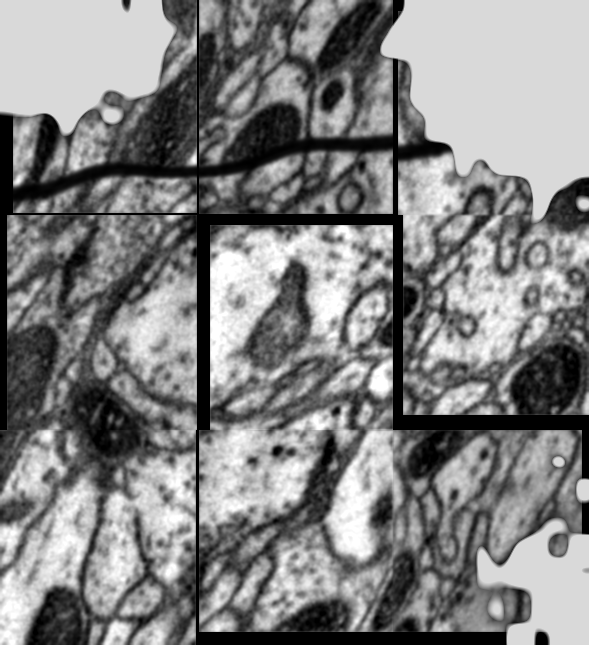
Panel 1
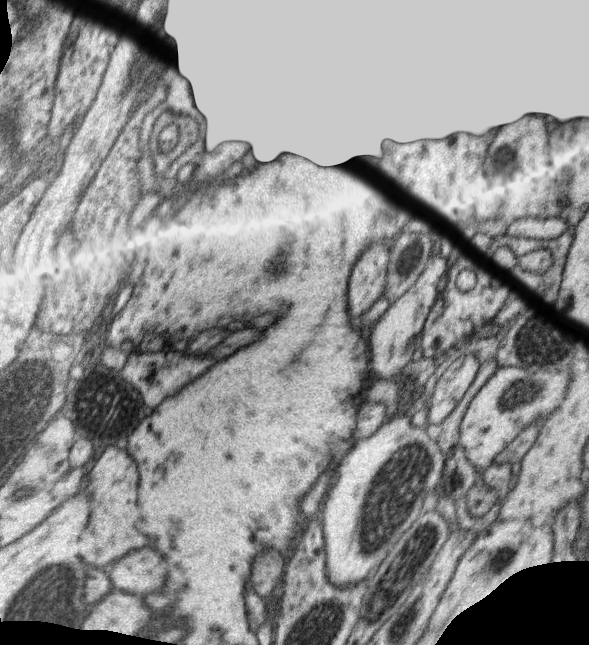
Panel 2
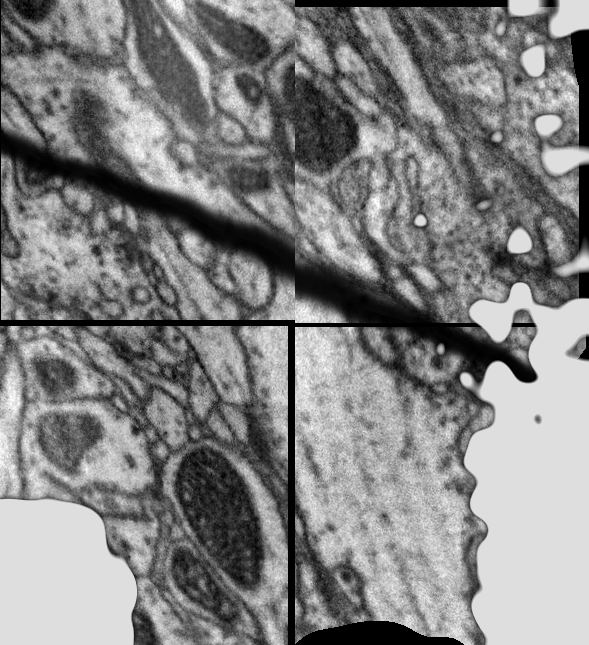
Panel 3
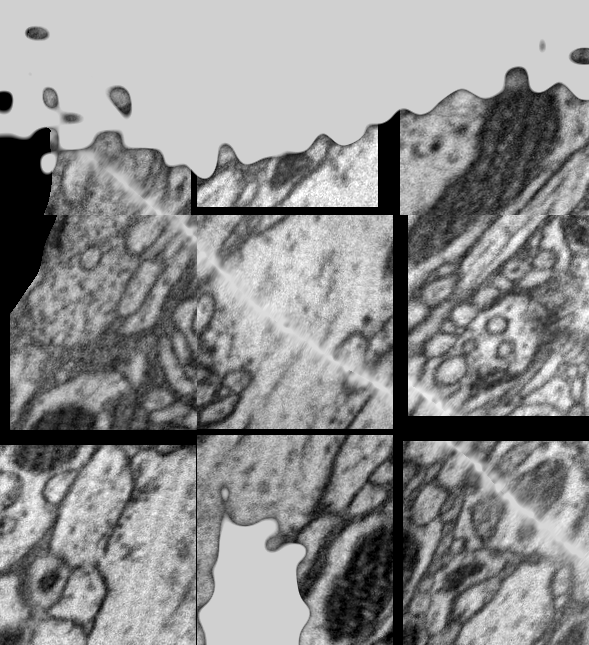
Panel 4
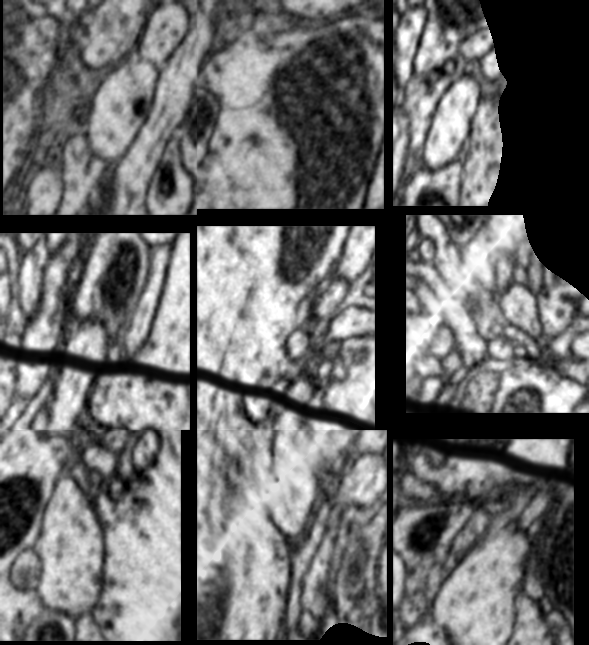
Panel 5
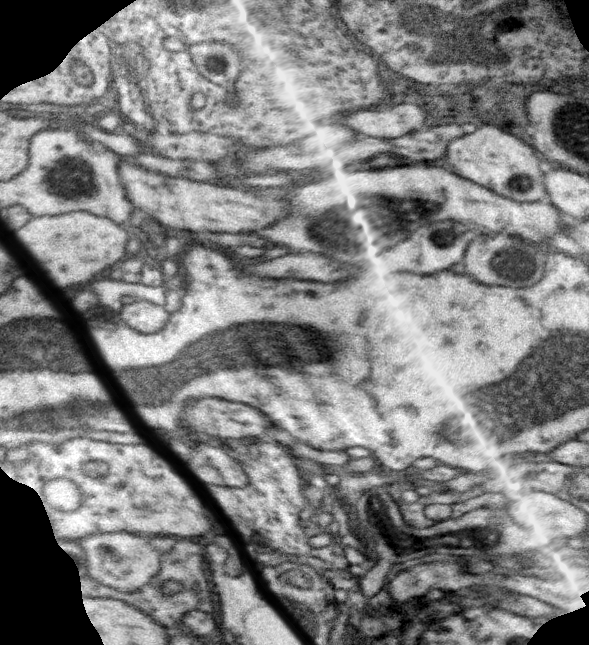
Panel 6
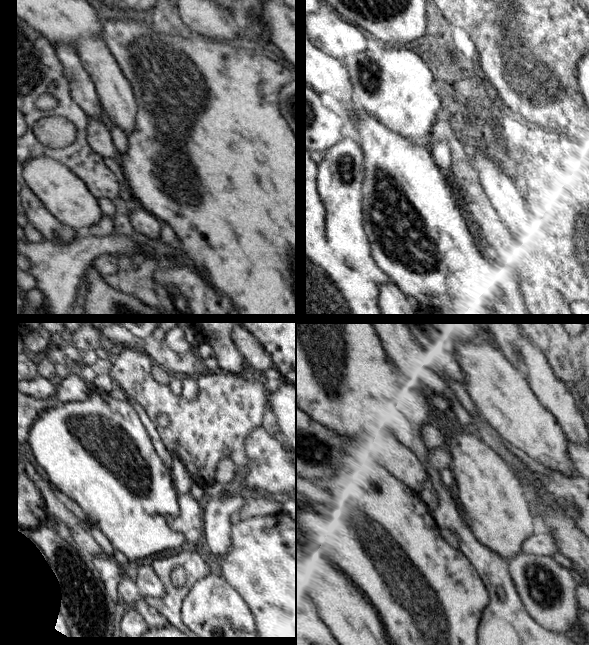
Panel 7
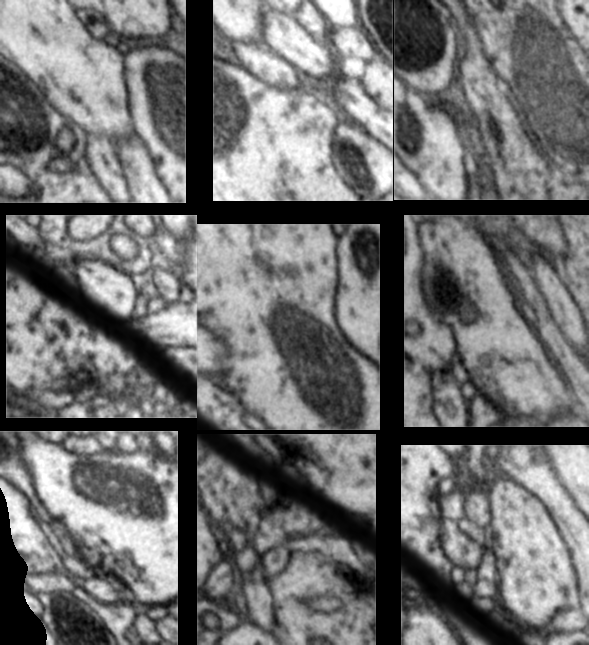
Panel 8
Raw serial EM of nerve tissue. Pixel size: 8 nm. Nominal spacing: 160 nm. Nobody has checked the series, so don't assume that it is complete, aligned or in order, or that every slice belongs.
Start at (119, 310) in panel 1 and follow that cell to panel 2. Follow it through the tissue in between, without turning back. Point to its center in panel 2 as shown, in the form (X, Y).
(211, 464)

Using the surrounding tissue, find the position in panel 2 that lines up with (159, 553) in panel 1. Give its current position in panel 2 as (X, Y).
(177, 515)

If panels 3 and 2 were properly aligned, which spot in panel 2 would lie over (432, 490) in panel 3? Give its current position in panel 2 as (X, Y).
(164, 504)

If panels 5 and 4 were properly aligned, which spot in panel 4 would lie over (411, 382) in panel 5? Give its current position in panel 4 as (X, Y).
(472, 401)

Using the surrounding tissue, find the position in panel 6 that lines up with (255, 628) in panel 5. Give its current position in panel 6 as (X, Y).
(47, 401)

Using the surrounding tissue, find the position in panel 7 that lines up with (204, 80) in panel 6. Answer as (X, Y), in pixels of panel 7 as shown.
(588, 306)

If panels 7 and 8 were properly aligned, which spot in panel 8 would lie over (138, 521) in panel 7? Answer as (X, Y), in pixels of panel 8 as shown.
(154, 561)

